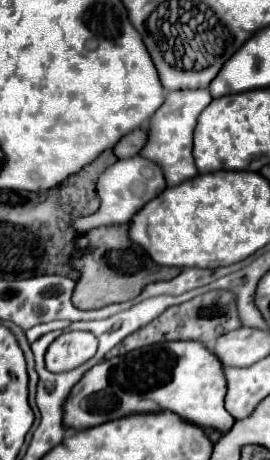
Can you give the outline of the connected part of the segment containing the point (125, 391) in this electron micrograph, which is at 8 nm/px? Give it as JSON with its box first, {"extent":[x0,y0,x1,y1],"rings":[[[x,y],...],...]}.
{"extent":[65,341,235,431],"rings":[[[169,341],[155,343],[125,357],[113,357],[89,369],[73,387],[65,403],[67,429],[87,429],[105,421],[121,419],[131,413],[151,413],[169,409],[183,419],[199,425],[227,431],[235,419],[225,411],[225,365],[221,359],[199,341]]]}

